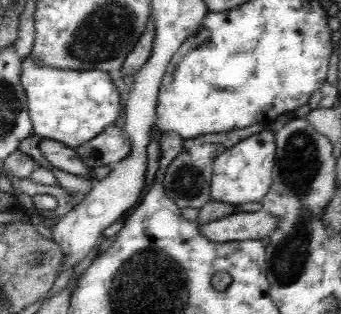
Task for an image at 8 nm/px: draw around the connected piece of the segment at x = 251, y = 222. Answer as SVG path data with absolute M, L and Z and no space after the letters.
M263 208L255 212L229 214L207 225L198 226L198 230L215 243L245 240L266 242L277 228L278 217Z

